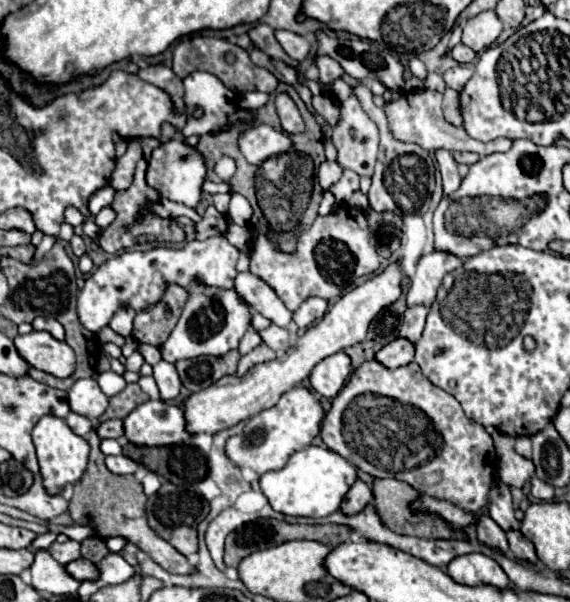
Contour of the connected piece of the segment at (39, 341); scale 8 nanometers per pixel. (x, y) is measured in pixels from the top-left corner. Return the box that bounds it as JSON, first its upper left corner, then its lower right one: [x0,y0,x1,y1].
[16,332,76,378]

